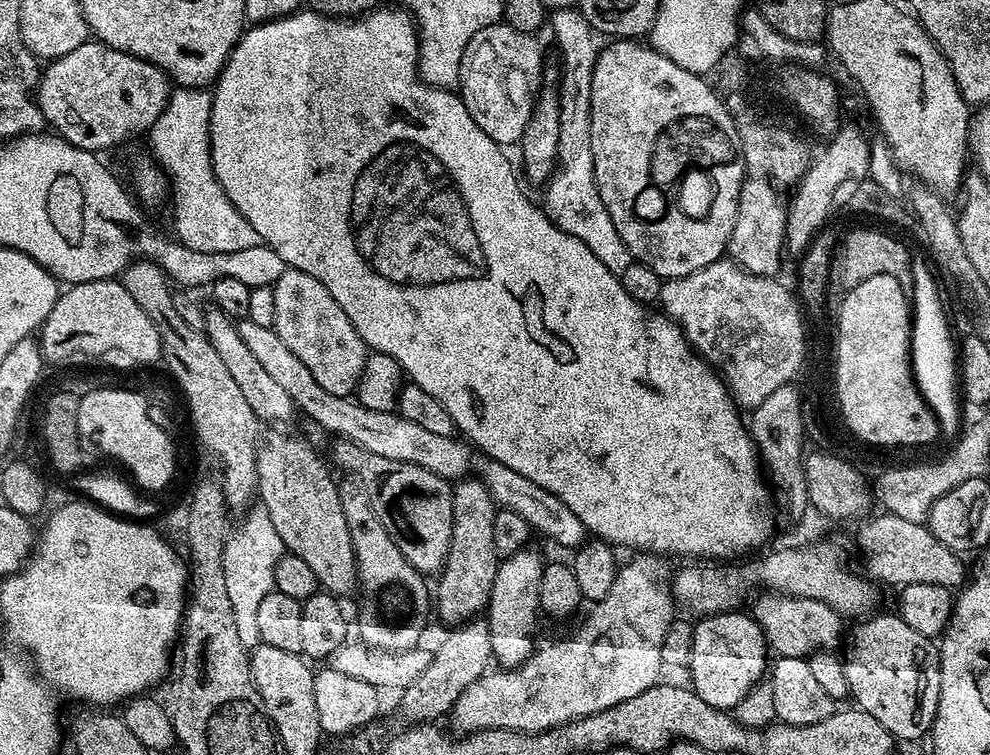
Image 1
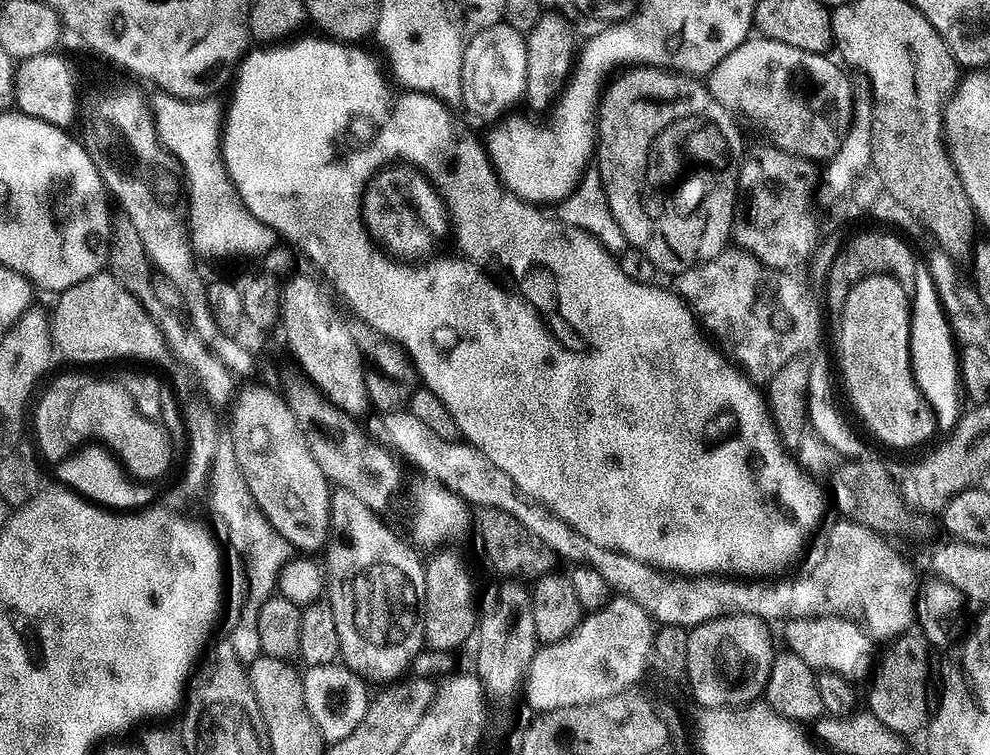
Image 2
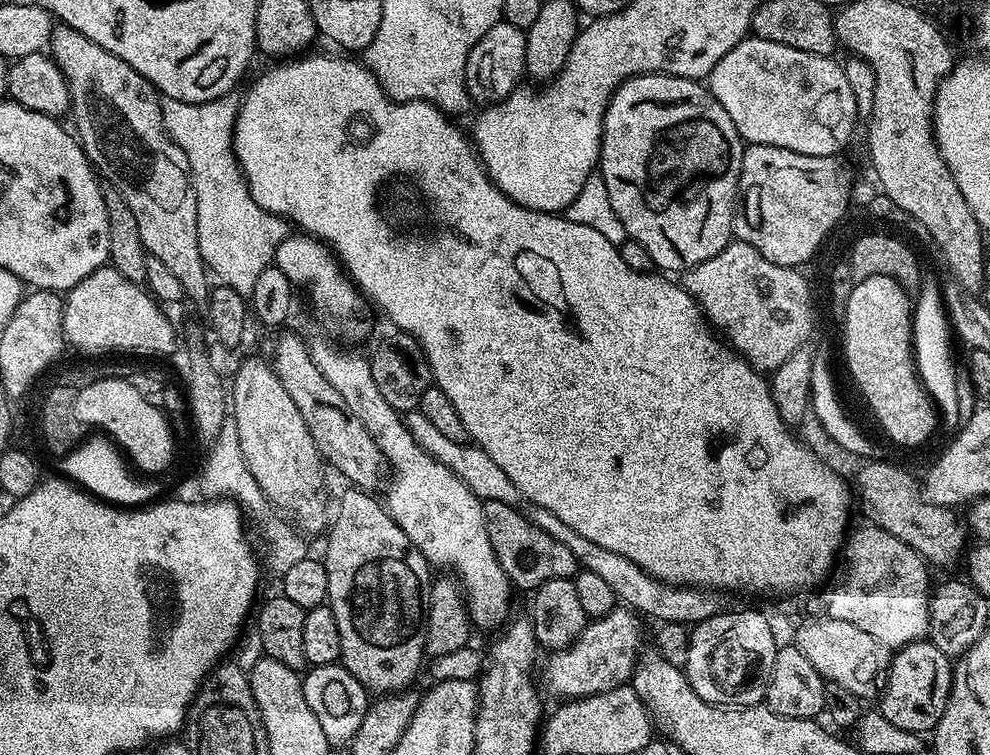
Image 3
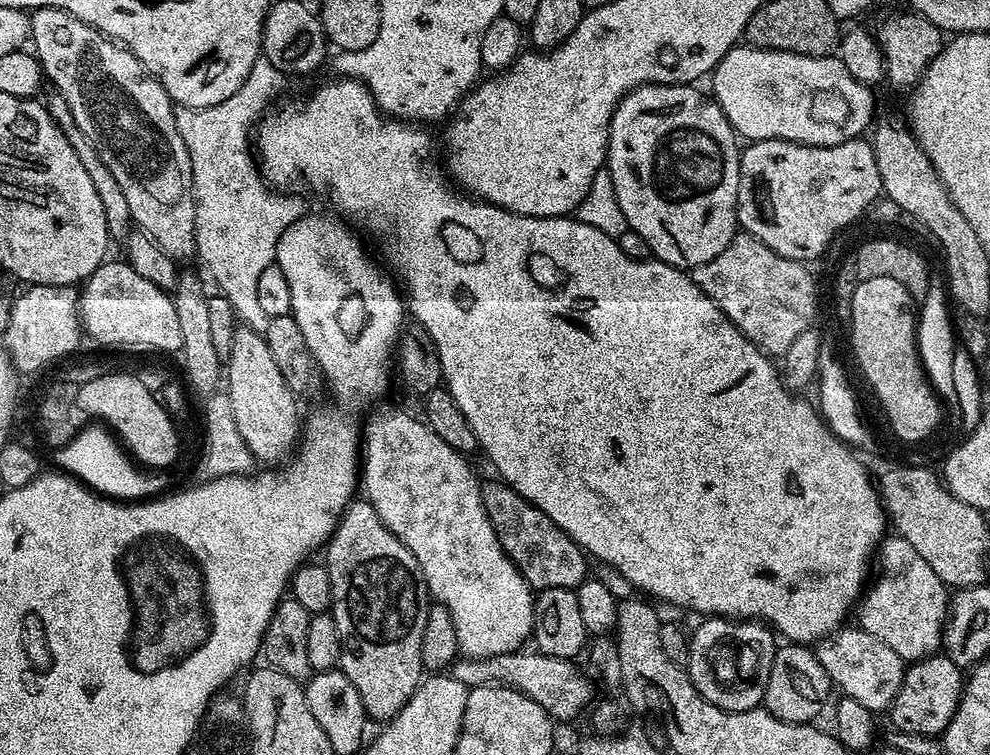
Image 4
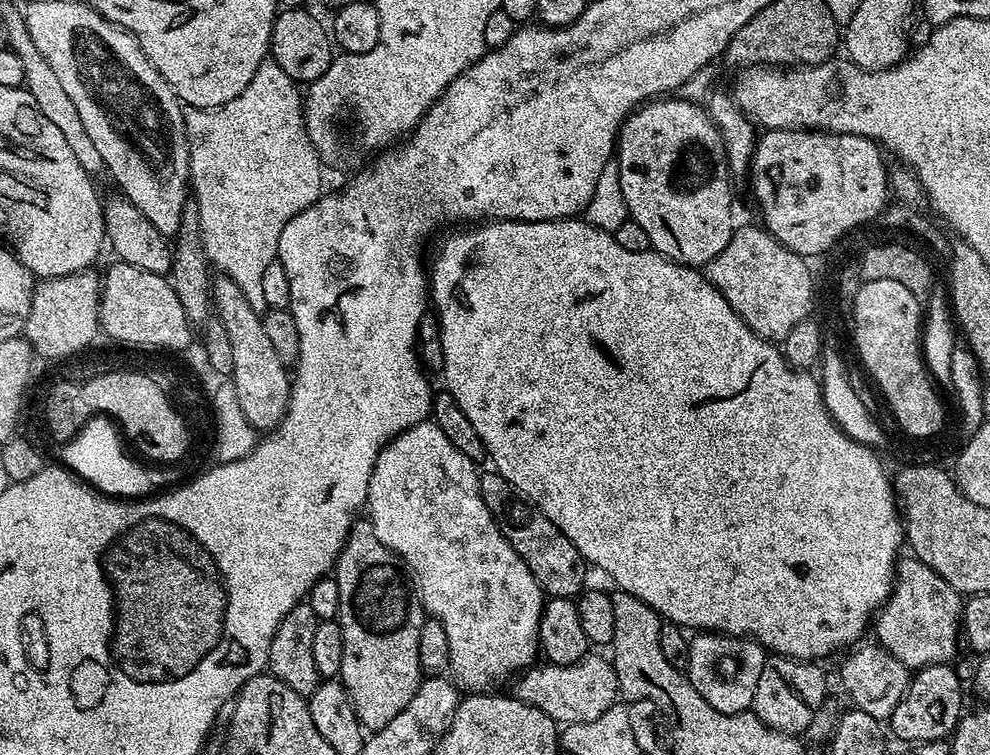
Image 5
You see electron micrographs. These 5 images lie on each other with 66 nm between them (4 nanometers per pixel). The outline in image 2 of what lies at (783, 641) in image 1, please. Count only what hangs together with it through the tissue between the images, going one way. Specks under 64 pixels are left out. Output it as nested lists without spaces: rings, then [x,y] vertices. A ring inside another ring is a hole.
[[[798,616],[783,625],[787,651],[820,672],[837,672],[846,679],[860,682],[874,666],[873,637],[841,616]]]

